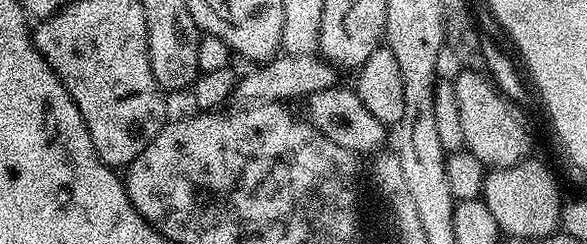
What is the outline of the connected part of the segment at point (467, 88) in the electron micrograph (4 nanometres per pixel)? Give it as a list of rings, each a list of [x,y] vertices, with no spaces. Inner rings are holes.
[[[458,71],[452,85],[458,117],[465,135],[464,148],[474,153],[489,169],[508,168],[529,155],[532,140],[524,124],[512,113],[513,105],[487,75],[479,71]]]

